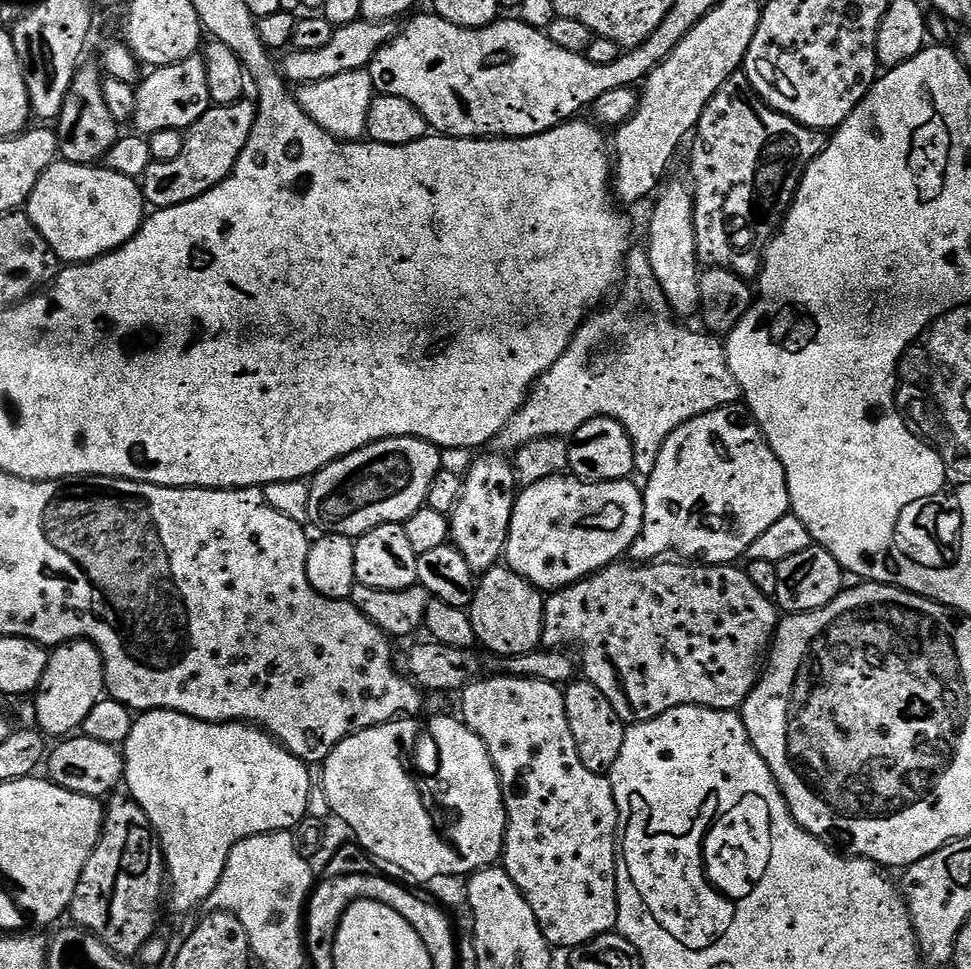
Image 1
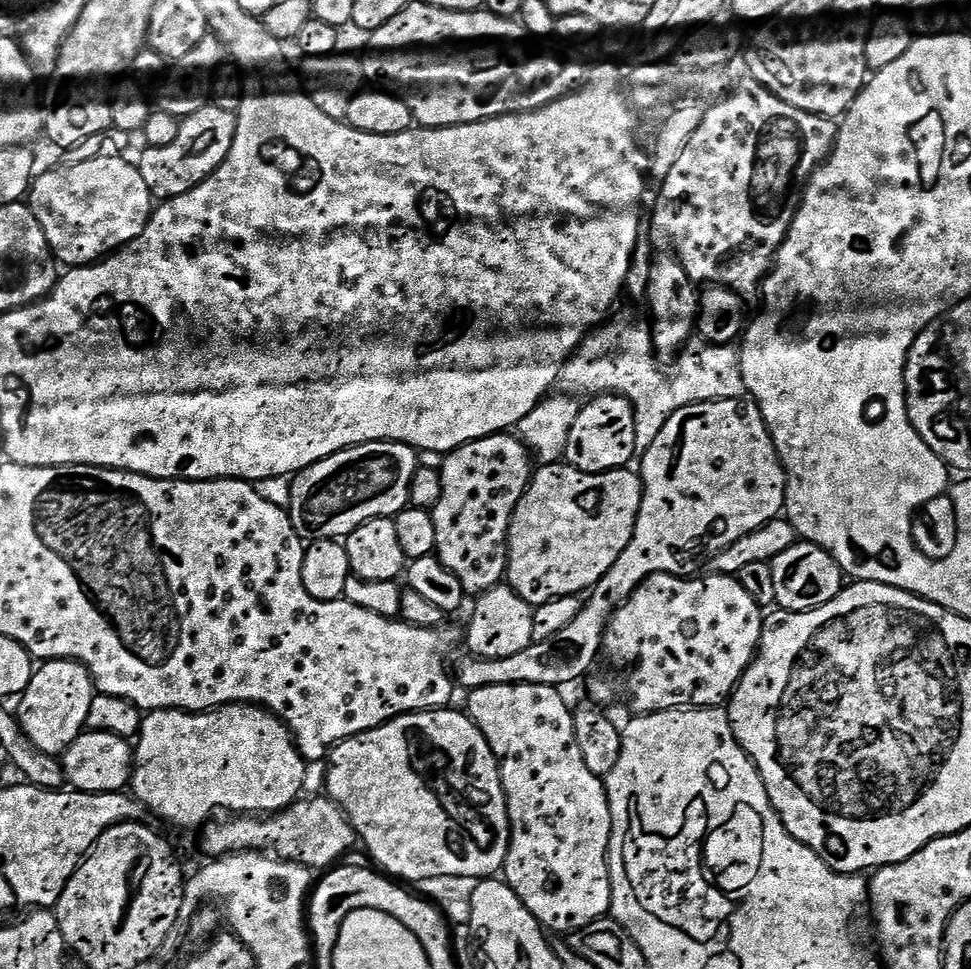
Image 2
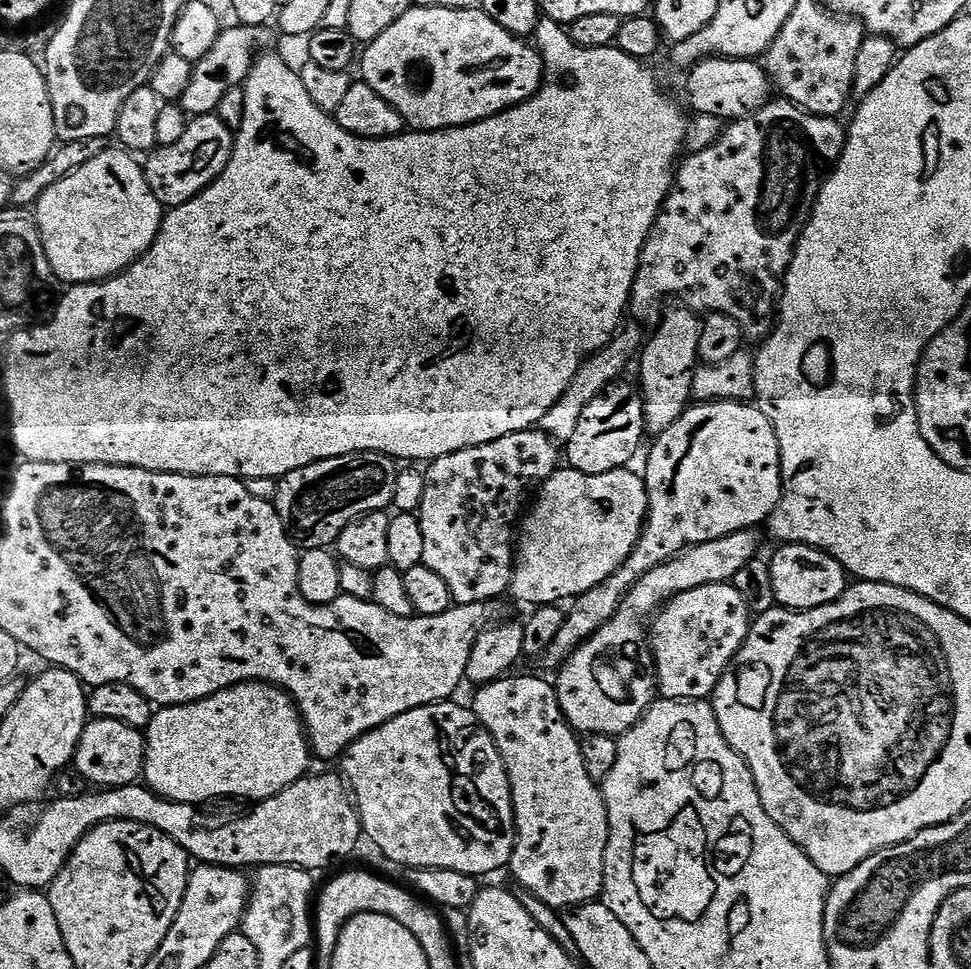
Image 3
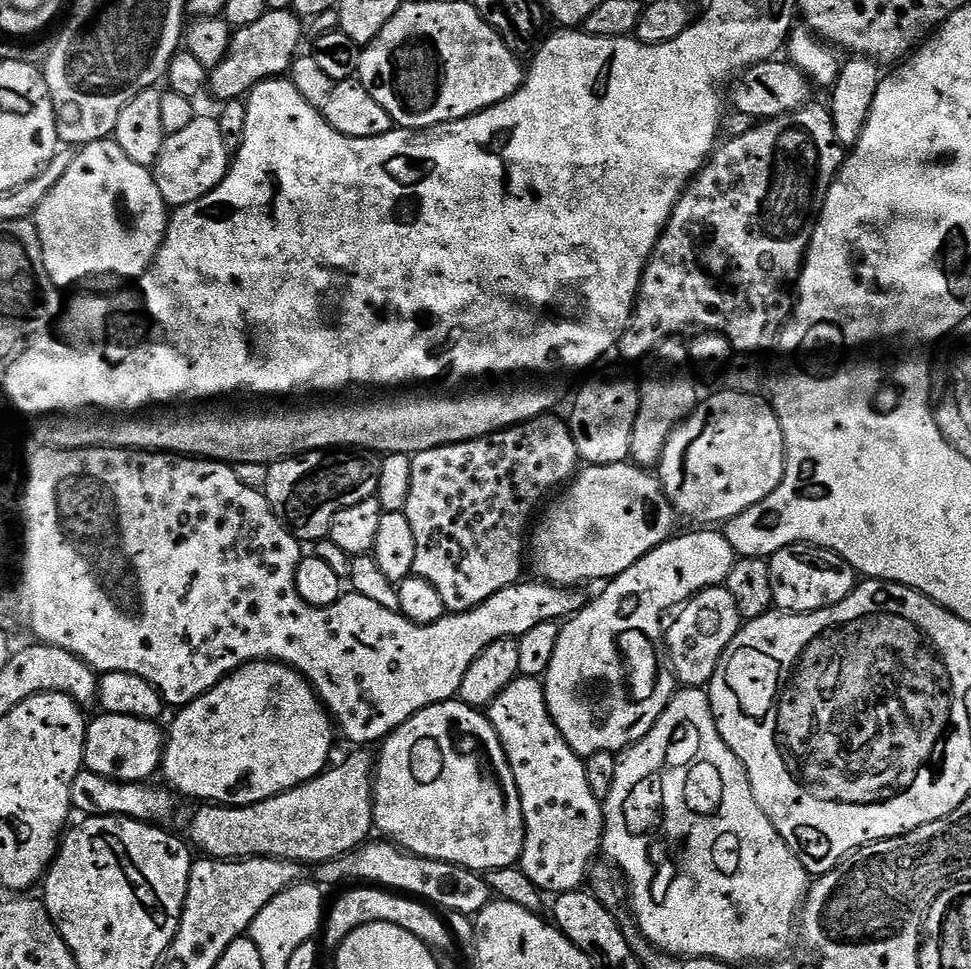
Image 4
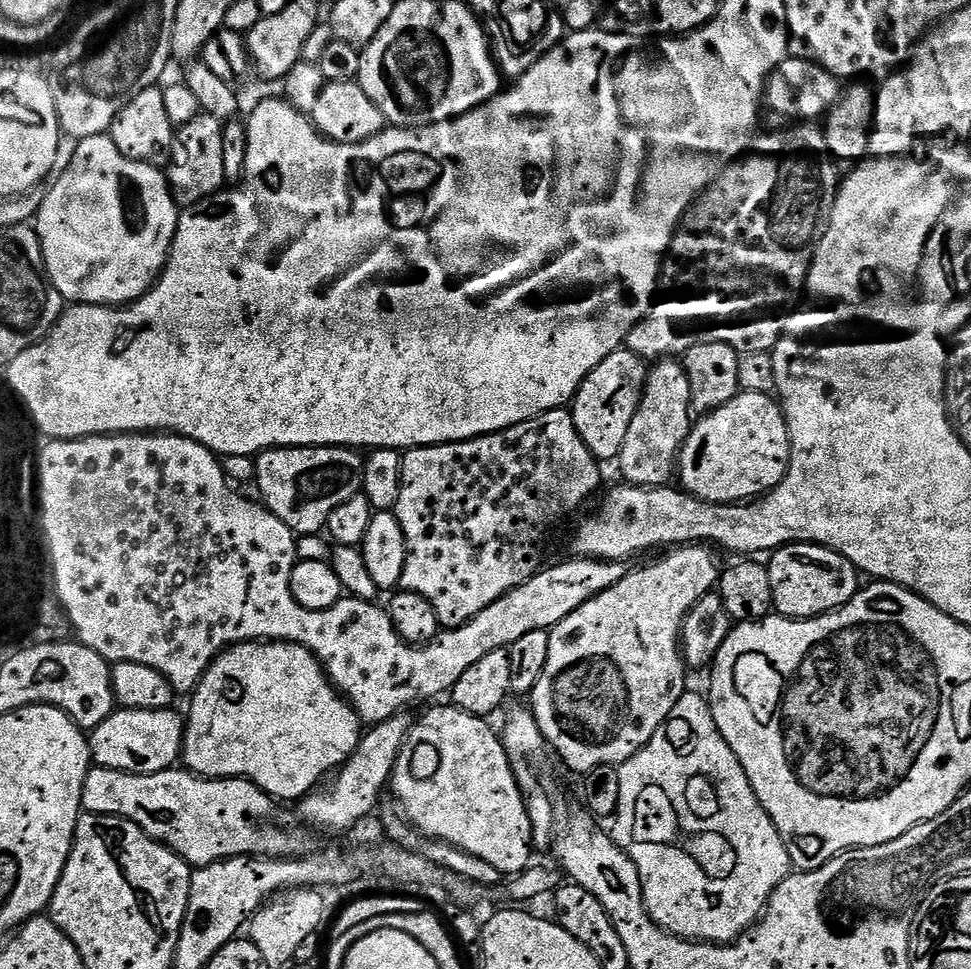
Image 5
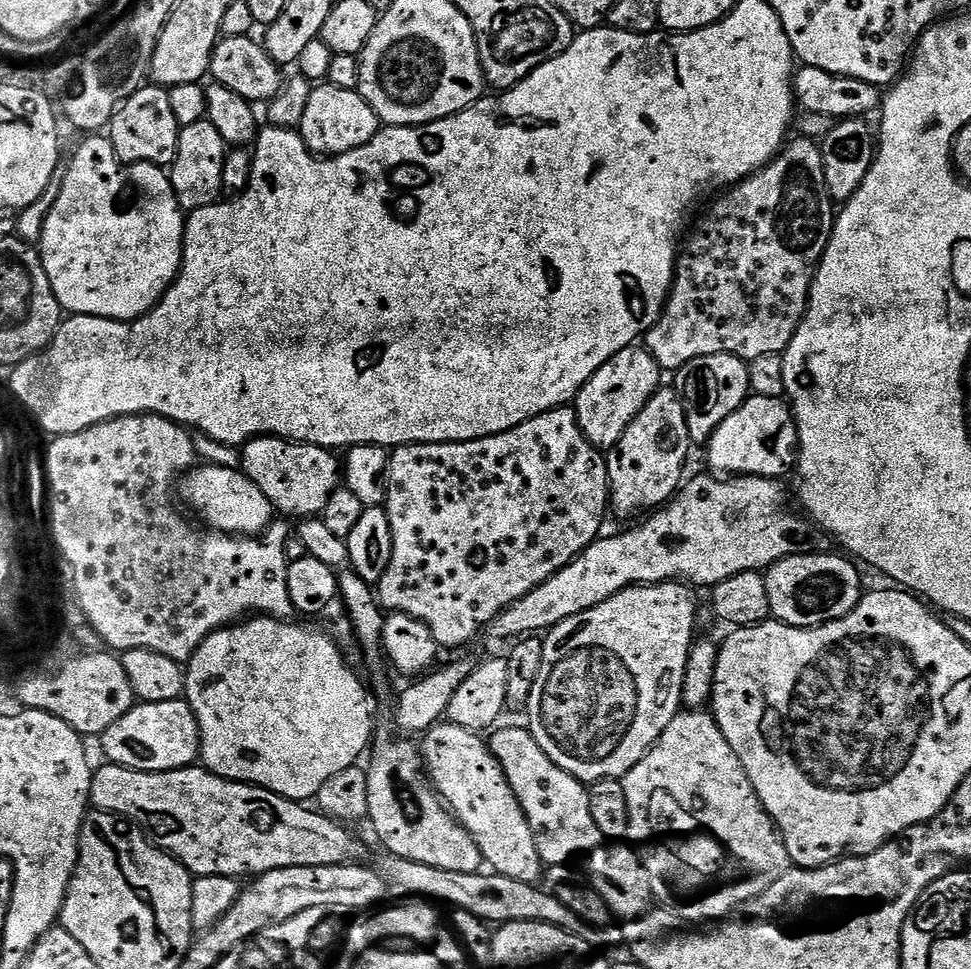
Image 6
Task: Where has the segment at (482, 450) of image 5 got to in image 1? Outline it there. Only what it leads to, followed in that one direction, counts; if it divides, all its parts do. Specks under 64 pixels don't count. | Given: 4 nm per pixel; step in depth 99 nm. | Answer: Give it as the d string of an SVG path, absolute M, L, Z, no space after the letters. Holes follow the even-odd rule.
M495 455L477 459L464 473L458 506L454 506L450 517L450 543L476 574L486 573L501 563L518 495L515 467L509 461L507 464L503 455Z

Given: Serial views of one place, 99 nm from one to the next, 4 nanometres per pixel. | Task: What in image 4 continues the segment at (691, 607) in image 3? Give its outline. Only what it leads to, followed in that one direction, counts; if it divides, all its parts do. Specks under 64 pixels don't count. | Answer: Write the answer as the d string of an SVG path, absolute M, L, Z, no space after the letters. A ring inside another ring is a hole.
M727 587L708 588L693 596L675 616L676 621L666 628L666 656L670 667L683 687L704 688L711 681L726 646L740 633L742 617L738 606L734 606Z

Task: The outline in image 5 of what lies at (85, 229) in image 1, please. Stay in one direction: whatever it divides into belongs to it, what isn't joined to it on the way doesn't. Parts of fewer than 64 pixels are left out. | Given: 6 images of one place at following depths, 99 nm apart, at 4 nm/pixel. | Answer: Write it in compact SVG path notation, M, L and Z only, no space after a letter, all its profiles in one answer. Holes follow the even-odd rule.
M111 135L91 136L75 145L68 169L51 181L34 227L40 239L44 270L50 282L73 305L123 306L142 298L168 267L181 209L172 196L167 175L155 163L131 160L114 146Z

